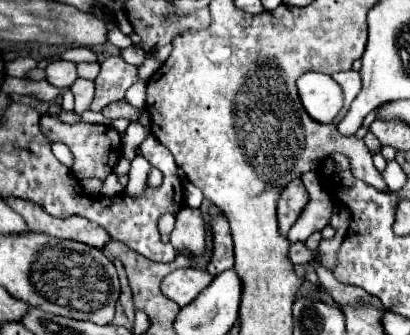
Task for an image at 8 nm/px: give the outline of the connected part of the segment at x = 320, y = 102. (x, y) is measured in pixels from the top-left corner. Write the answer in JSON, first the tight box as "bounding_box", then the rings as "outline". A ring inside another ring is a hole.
{"bounding_box":[297,72,343,122],"outline":[[[305,72],[297,88],[307,114],[317,122],[333,122],[343,108],[343,90],[329,74]]]}

